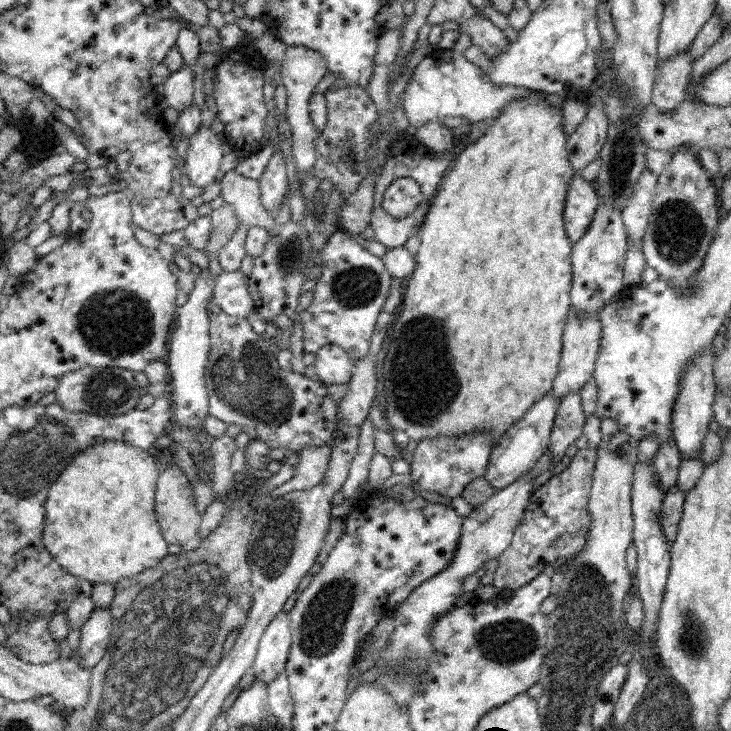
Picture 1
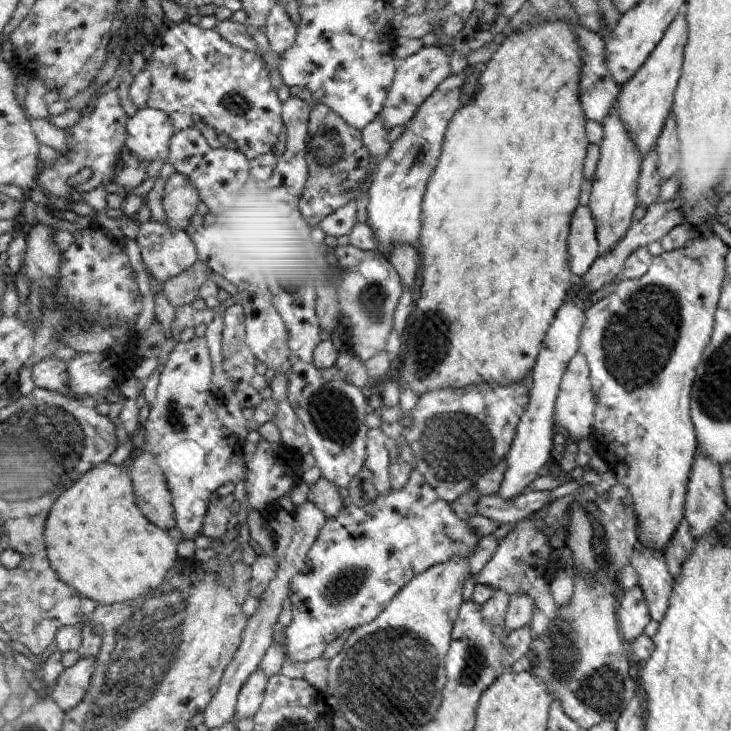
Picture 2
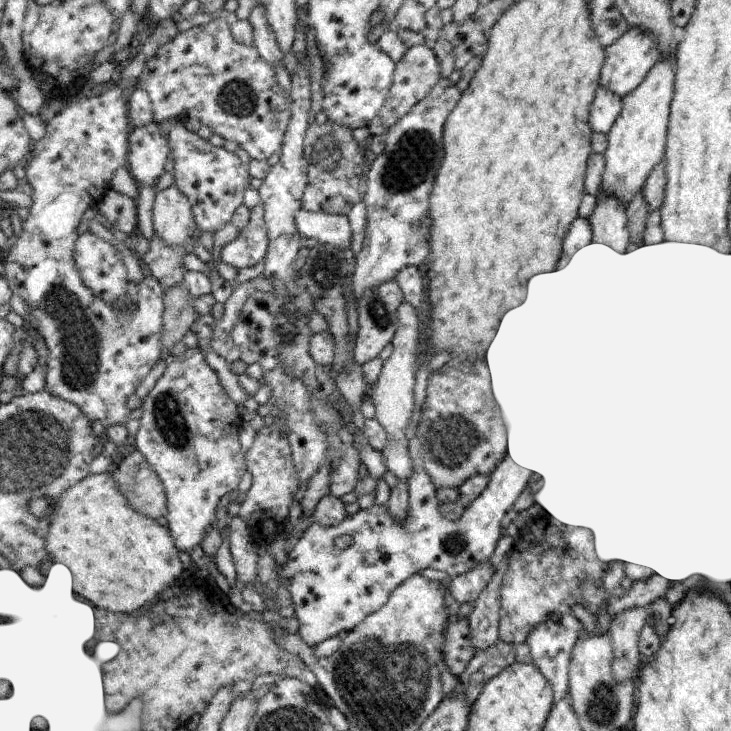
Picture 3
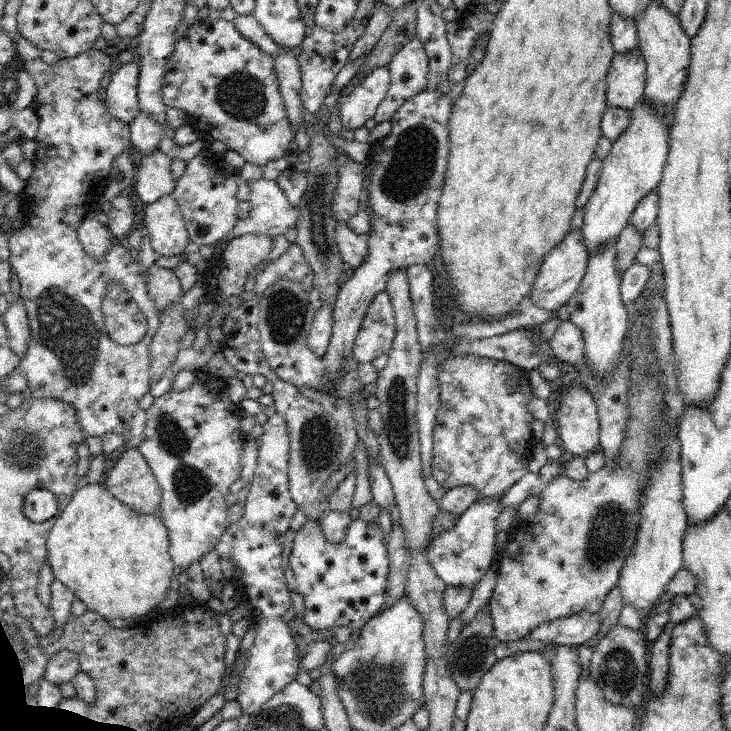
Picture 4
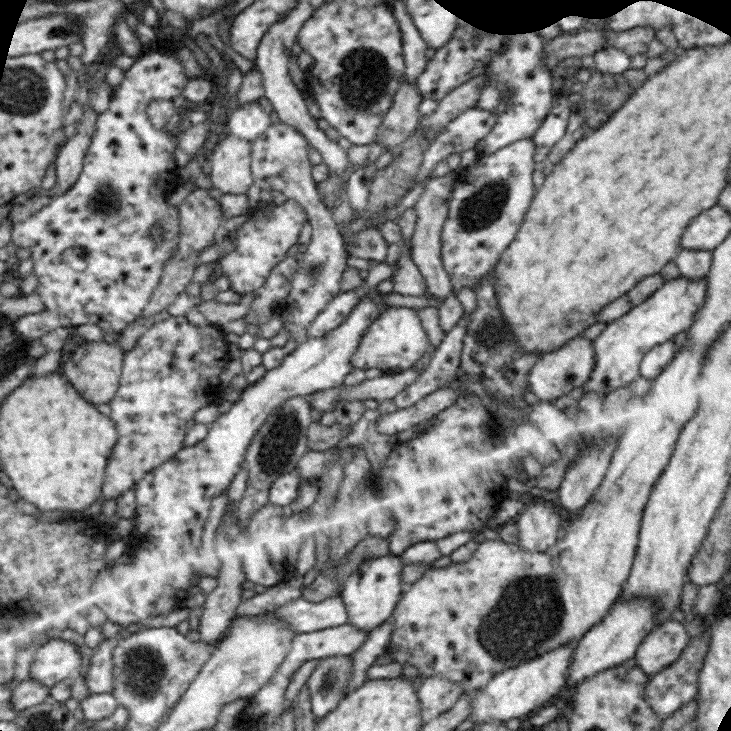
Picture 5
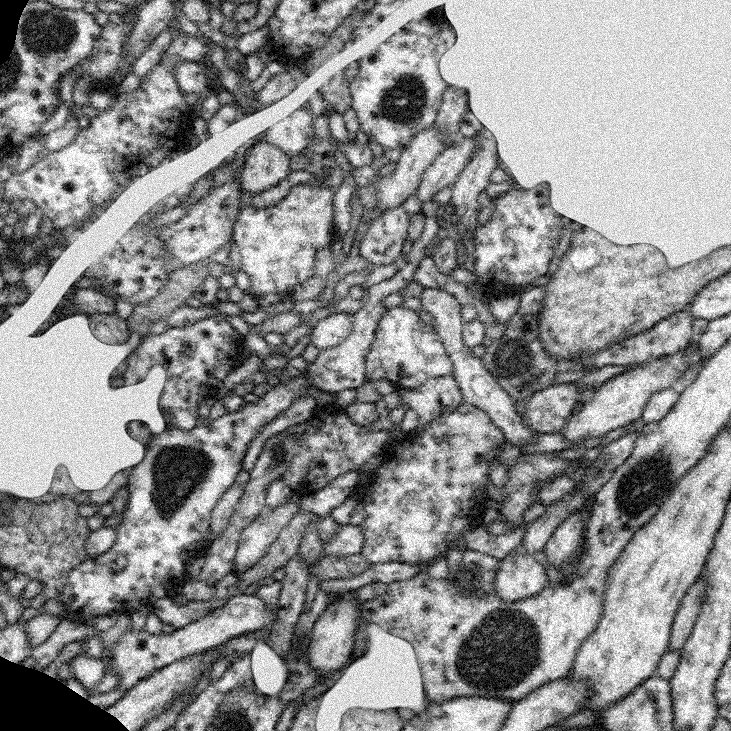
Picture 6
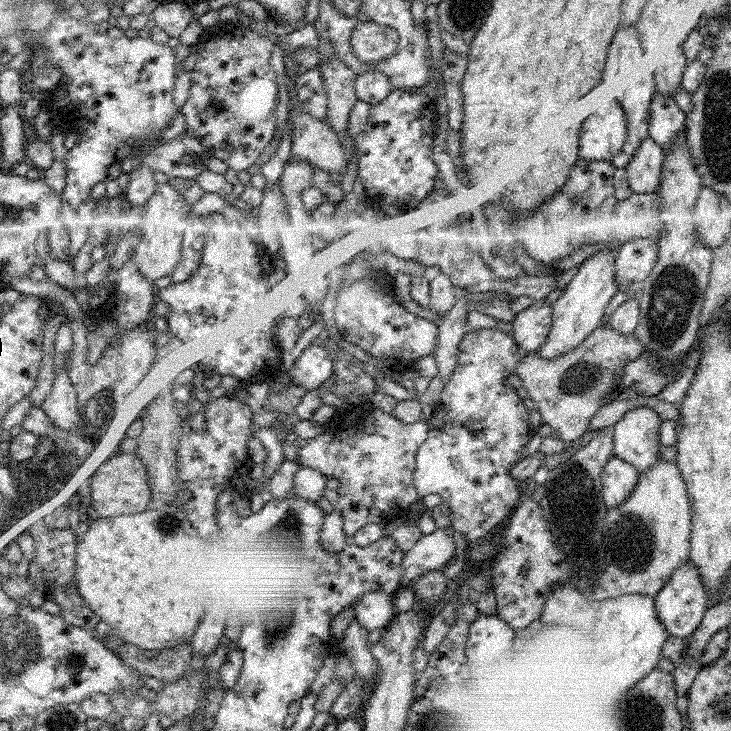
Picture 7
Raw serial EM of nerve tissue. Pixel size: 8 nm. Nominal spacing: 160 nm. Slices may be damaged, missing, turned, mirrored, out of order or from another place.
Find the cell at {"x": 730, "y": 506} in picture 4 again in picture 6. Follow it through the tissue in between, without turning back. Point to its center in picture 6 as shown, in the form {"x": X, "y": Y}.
{"x": 643, "y": 719}

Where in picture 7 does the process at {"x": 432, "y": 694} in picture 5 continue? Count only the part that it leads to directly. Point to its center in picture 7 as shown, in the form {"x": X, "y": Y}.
{"x": 566, "y": 606}

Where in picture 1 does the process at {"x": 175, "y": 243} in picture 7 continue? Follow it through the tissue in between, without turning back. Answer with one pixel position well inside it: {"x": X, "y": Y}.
{"x": 205, "y": 154}

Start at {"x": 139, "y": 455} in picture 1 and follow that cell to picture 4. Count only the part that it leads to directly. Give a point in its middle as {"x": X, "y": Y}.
{"x": 115, "y": 560}

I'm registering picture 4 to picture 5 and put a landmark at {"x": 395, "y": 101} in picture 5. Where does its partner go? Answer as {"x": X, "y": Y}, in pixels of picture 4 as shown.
{"x": 286, "y": 109}

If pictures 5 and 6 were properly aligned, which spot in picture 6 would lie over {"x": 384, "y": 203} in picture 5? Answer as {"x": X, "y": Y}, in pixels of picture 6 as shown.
{"x": 415, "y": 214}

